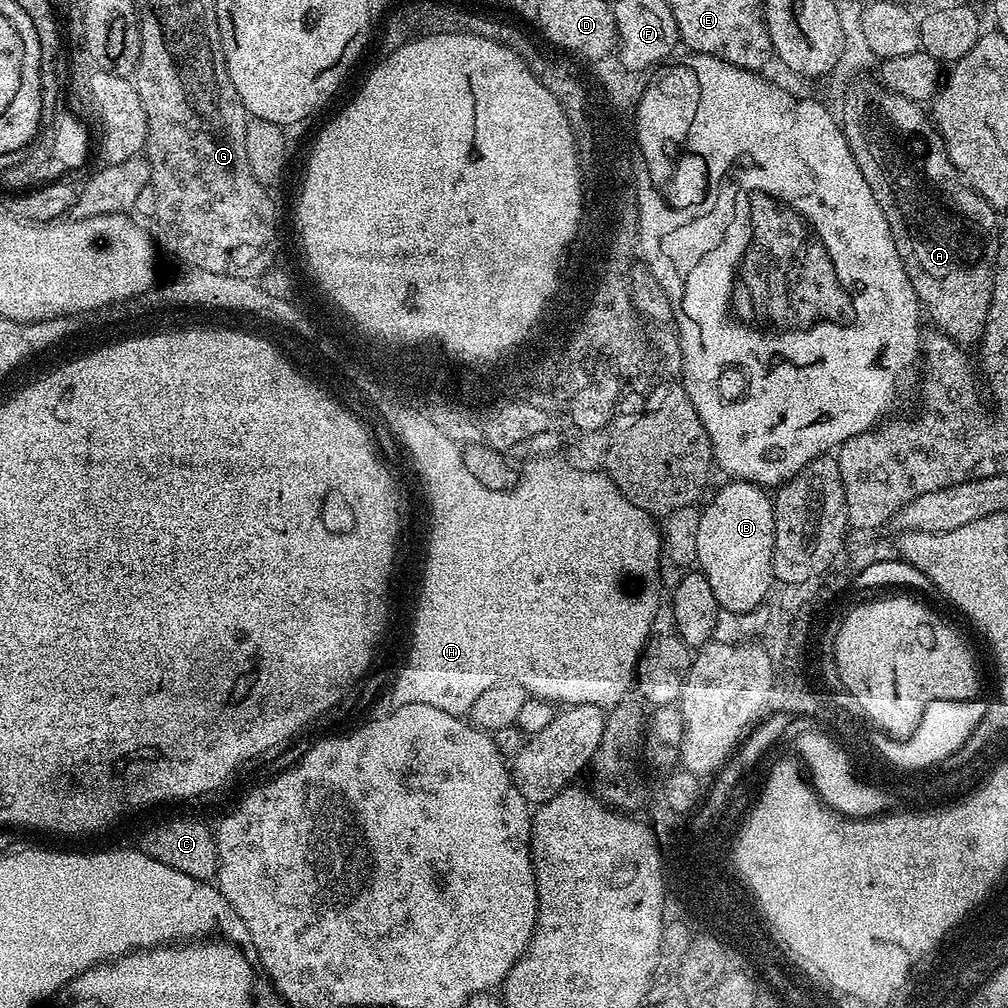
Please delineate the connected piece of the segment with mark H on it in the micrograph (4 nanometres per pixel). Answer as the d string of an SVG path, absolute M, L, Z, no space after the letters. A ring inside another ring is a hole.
M419 414L400 416L394 420L394 433L398 441L406 443L416 453L417 464L423 479L431 486L434 497L434 531L430 533L432 544L428 555L427 577L424 579L423 599L416 616L415 648L412 648L412 660L404 669L400 683L396 685L395 701L405 704L408 700L422 700L428 706L446 710L446 714L464 716L474 706L474 701L485 690L490 690L500 680L513 680L527 690L529 697L548 701L553 706L571 706L573 704L593 704L599 708L613 705L614 701L629 695L634 684L636 664L640 661L656 624L656 615L660 612L660 560L662 564L662 532L657 521L646 510L637 511L621 499L616 488L592 474L574 472L569 468L547 470L541 464L524 476L520 486L506 486L505 496L486 492L478 478L469 476L461 468L459 457L452 453L446 439L434 435L431 424L425 423Z

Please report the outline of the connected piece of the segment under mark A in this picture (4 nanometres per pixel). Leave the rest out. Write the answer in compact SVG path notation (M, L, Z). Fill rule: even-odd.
M879 89L860 90L854 94L853 98L850 98L848 109L845 111L845 120L848 126L848 134L845 138L850 146L850 154L856 152L854 162L858 162L858 170L862 170L862 178L866 178L866 186L870 186L874 199L878 201L878 206L882 206L882 214L886 214L886 222L890 225L890 234L894 238L894 246L898 246L898 258L902 258L902 266L914 286L921 309L926 313L927 319L929 316L940 327L937 329L952 339L955 344L976 346L979 345L984 336L986 318L992 301L992 276L996 273L996 251L1000 245L1002 224L1001 221L996 221L997 209L991 208L977 192L968 187L959 170L950 162L943 138L936 131L935 124L926 115L925 109L923 112L920 108L923 107L917 101L906 98L902 94L888 96L884 95L884 92L880 92Z

